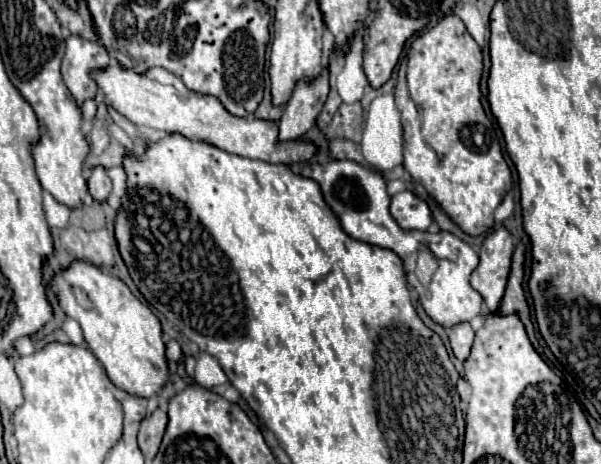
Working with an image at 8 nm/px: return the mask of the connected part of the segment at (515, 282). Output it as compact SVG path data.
M518 244L514 250L514 258L512 258L512 274L508 278L508 286L506 286L506 294L500 306L500 314L518 314L518 316L526 316L530 312L528 302L526 302L526 294L524 294L524 258L526 258L526 246Z

